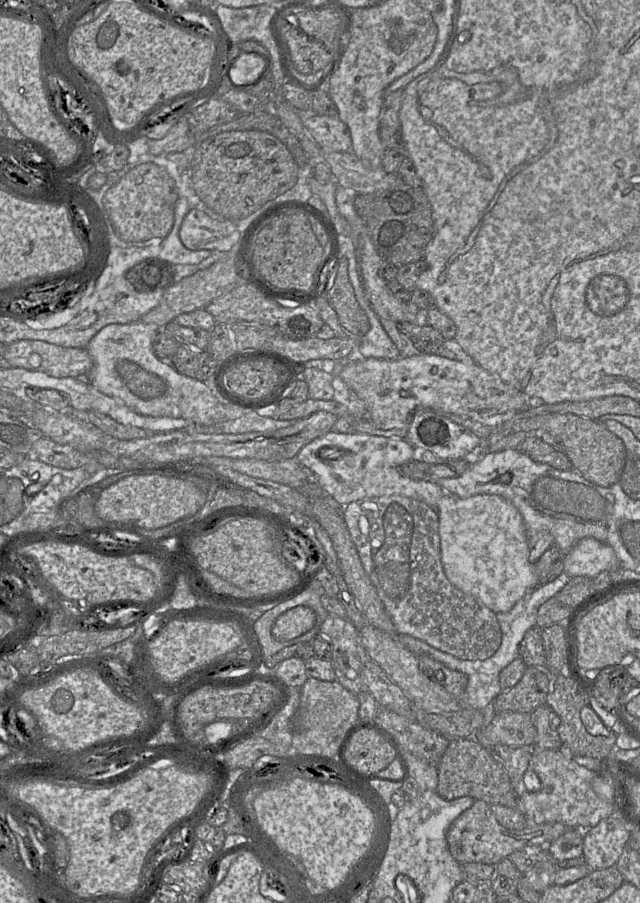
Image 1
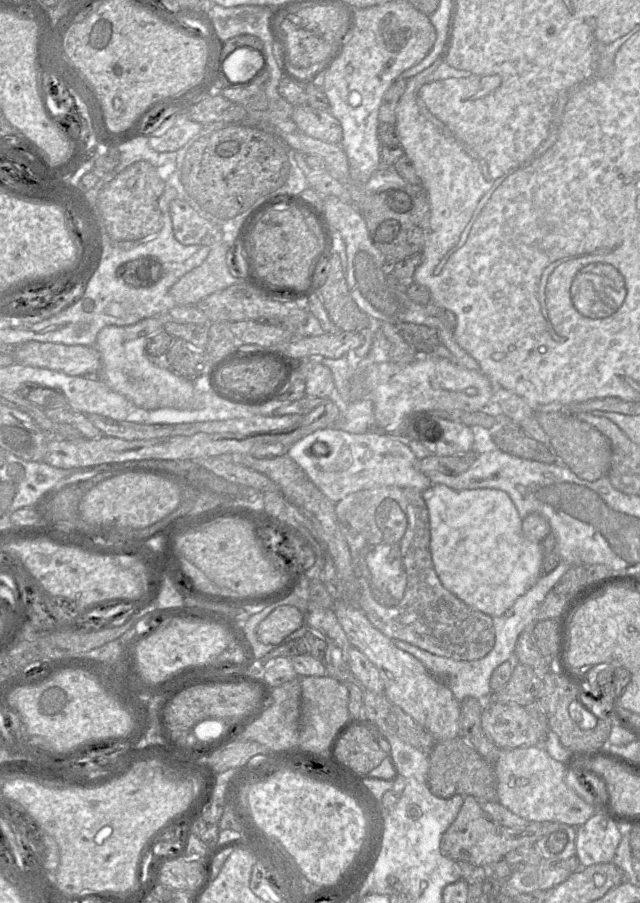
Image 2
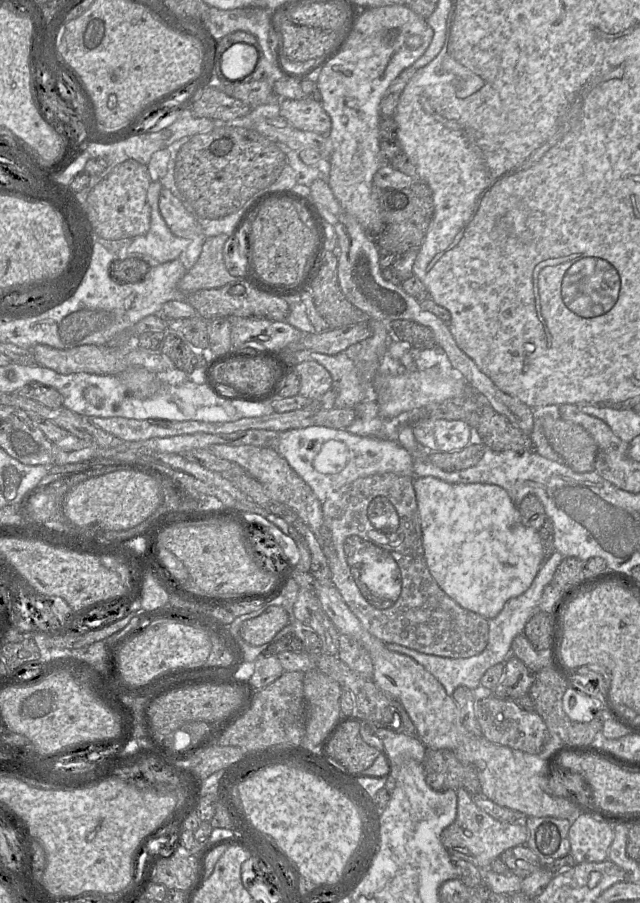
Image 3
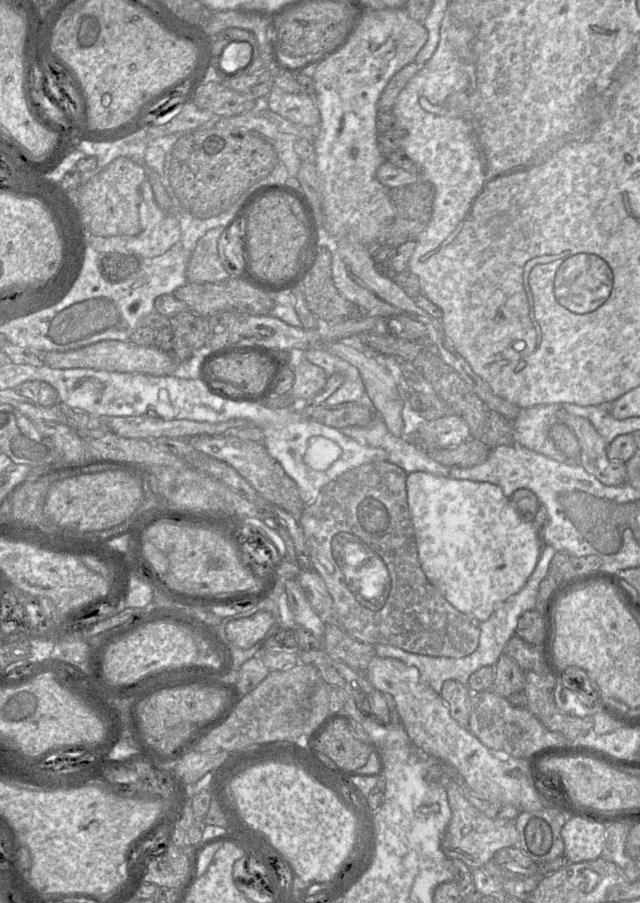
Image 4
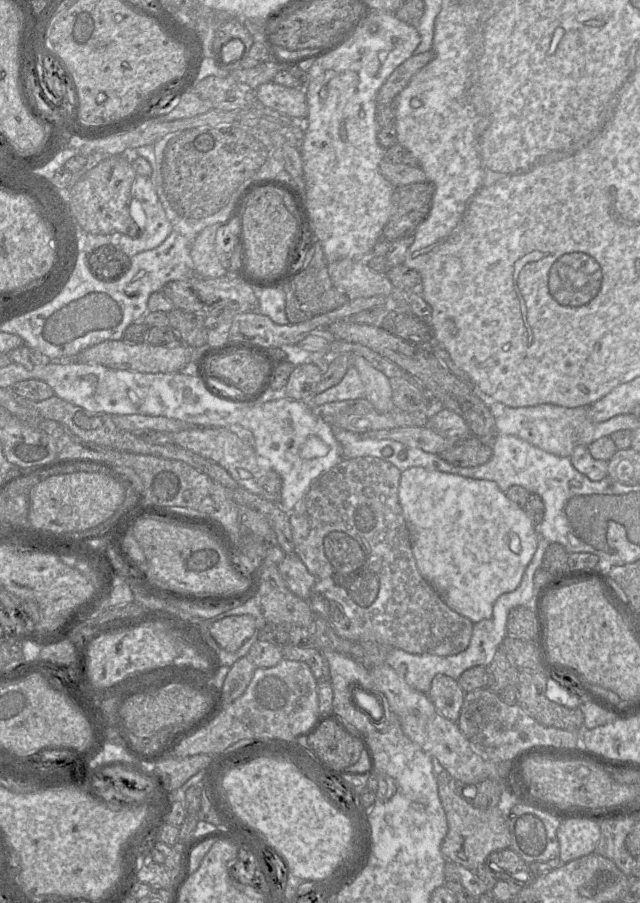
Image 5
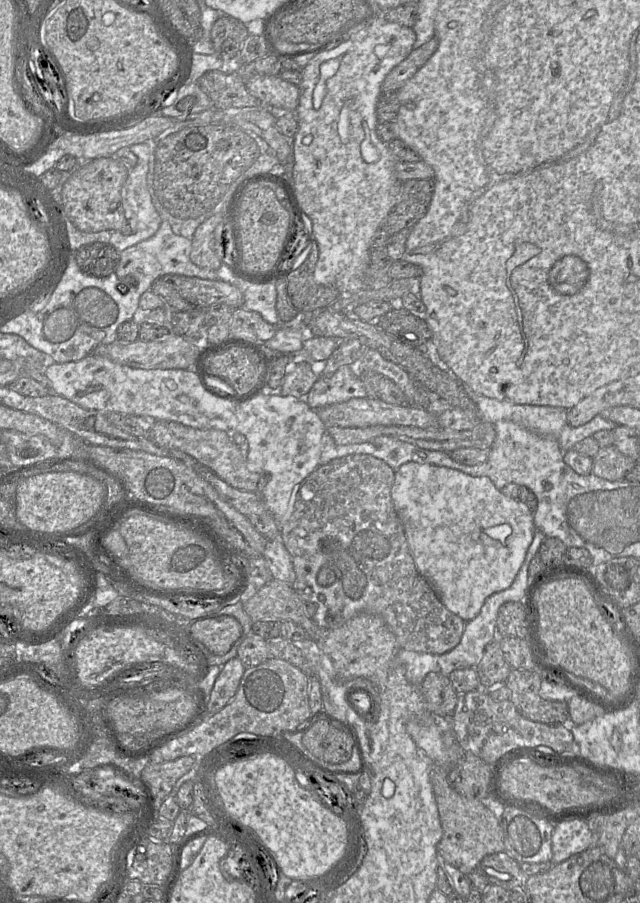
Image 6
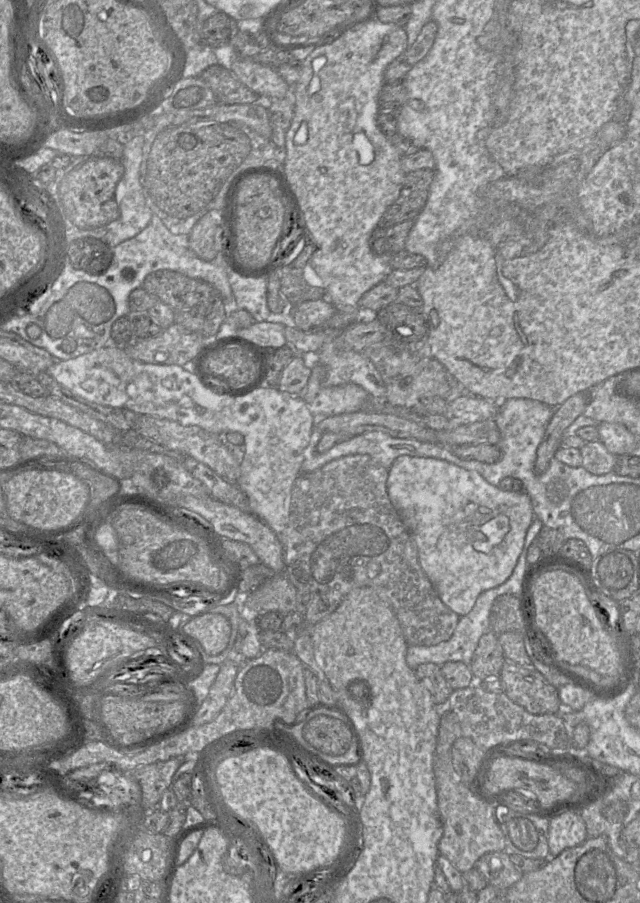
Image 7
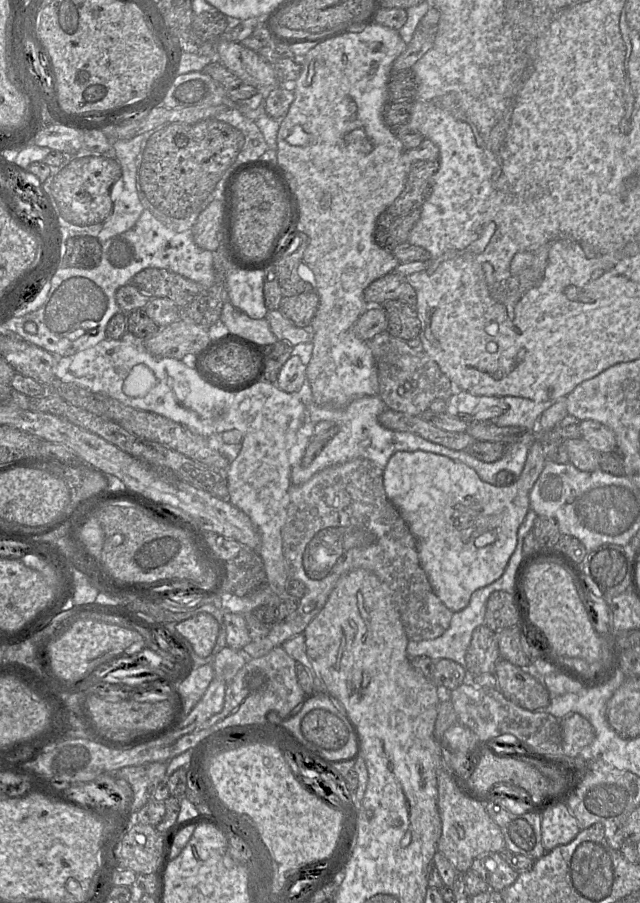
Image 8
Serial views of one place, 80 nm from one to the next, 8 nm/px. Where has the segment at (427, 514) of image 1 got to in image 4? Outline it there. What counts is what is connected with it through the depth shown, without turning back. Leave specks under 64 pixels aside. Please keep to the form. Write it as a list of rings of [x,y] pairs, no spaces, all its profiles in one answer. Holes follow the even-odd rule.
[[[373,461],[348,470],[326,484],[315,502],[305,507],[299,518],[299,524],[303,529],[309,549],[310,567],[323,579],[332,597],[336,612],[336,625],[355,639],[374,646],[391,645],[414,654],[462,658],[472,654],[477,649],[482,622],[454,608],[425,576],[418,558],[417,542],[407,502],[406,478],[406,472],[397,465],[388,461]]]

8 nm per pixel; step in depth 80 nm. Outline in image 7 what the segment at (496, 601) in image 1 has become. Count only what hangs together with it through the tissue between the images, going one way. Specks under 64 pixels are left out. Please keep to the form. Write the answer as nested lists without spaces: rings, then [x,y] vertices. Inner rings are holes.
[[[399,456],[394,460],[389,468],[387,491],[392,504],[399,512],[414,540],[422,570],[430,580],[439,598],[454,613],[460,617],[468,614],[482,592],[503,584],[511,576],[523,550],[527,530],[534,519],[532,502],[527,493],[503,491],[488,483],[478,472],[466,470],[445,460],[413,456]]]

